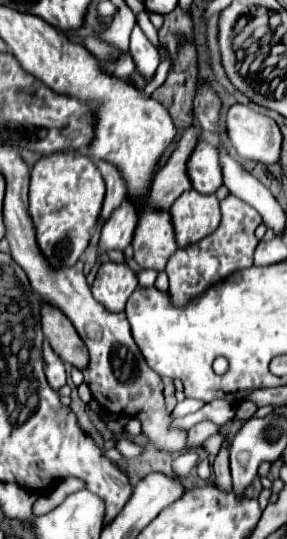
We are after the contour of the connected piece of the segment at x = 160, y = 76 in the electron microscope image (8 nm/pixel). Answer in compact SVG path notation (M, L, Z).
M164 49L164 51L166 54L165 60L162 60L160 62L153 79L146 85L143 90L147 97L152 96L155 89L160 87L165 82L167 73L169 72L170 66L172 64L171 55L166 49Z

